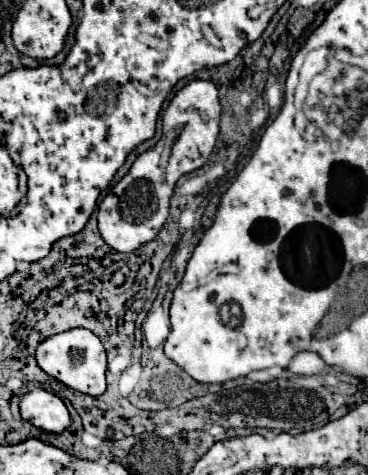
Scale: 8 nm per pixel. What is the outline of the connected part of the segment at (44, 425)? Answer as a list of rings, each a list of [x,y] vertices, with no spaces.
[[[33,389],[23,395],[21,417],[47,433],[63,433],[71,425],[65,403],[45,389]]]

